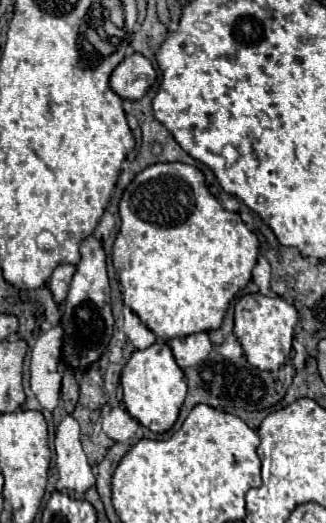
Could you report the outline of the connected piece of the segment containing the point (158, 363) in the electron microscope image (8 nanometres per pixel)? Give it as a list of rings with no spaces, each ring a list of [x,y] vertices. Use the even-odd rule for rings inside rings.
[[[153,343],[143,351],[135,351],[121,371],[121,389],[123,405],[129,415],[153,433],[165,433],[173,427],[187,395],[183,371],[175,363],[167,343]]]

